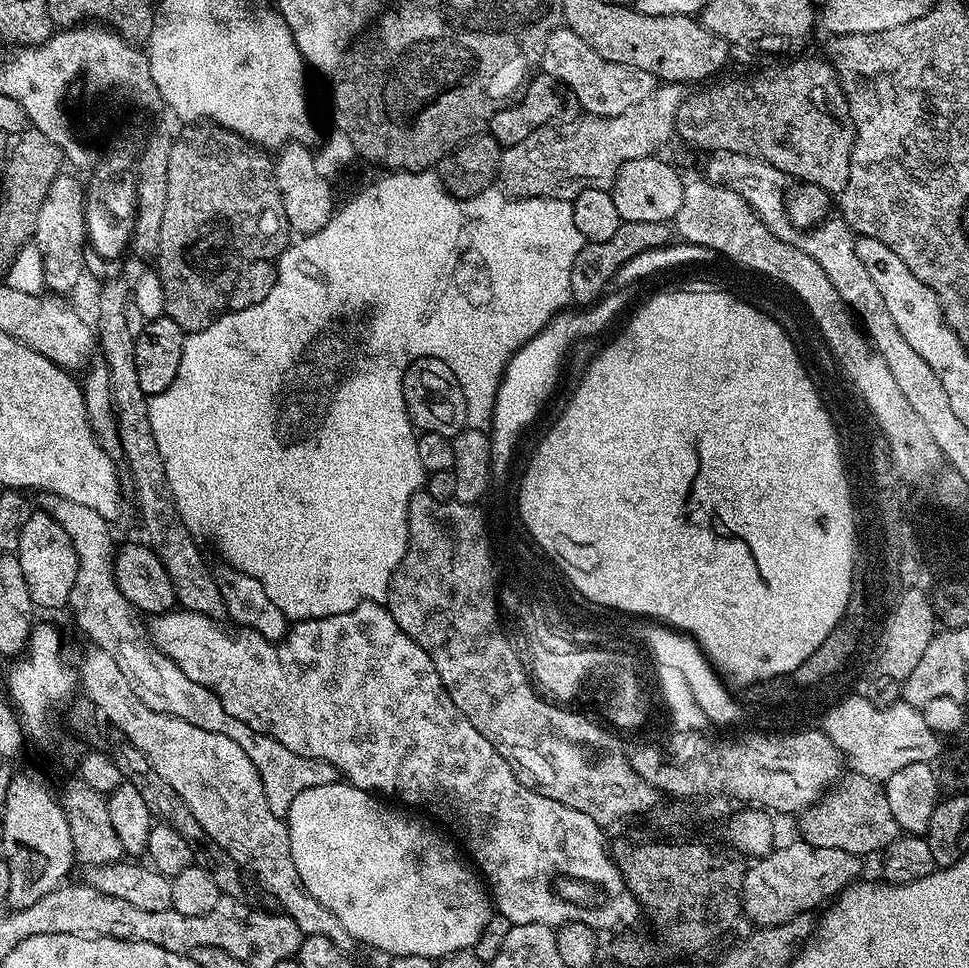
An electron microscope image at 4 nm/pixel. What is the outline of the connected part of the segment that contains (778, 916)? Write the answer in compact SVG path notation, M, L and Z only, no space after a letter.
M795 843L773 847L771 852L753 859L744 869L742 912L753 920L756 928L778 926L795 916L811 913L811 908L827 905L843 888L861 879L861 857L852 856L846 850Z

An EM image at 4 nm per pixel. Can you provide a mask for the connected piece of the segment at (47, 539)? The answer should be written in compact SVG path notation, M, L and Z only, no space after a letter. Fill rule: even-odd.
M33 511L31 518L26 521L26 527L22 529L15 556L21 563L33 605L37 609L63 609L70 598L70 590L74 590L74 578L78 578L78 554L74 550L74 542L70 542L70 534L66 534L66 530L54 522L50 513Z

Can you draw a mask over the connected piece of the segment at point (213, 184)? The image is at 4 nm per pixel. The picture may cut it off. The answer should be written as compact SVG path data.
M192 122L185 128L188 129L180 137L172 140L170 158L166 166L166 210L162 213L162 234L158 238L158 261L160 260L158 271L164 295L164 315L174 322L178 322L178 326L187 334L206 330L206 326L210 326L219 316L224 315L228 308L230 290L234 290L234 282L238 282L238 274L242 274L242 270L246 270L246 266L250 266L250 262L275 261L282 255L290 243L290 229L286 218L286 206L282 206L284 195L278 190L276 179L272 173L274 160L265 149L250 143L238 133L211 122Z

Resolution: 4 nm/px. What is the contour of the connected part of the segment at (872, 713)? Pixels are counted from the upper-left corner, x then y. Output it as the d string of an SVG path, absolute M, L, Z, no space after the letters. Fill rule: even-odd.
M849 700L847 704L840 705L828 718L826 734L830 734L844 751L851 753L852 764L855 764L853 772L862 774L871 780L886 781L890 774L902 770L902 766L914 766L914 762L923 764L935 761L935 756L941 755L941 737L930 726L926 726L926 718L923 711L903 702L885 704L884 708L872 708L862 700Z

